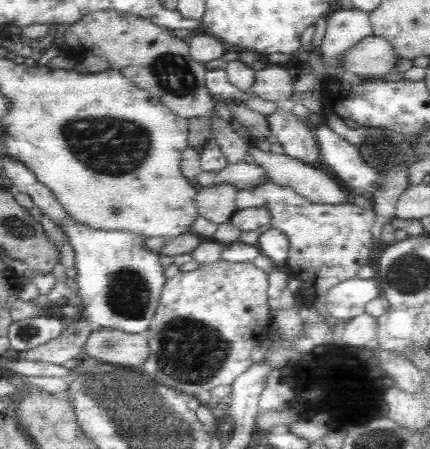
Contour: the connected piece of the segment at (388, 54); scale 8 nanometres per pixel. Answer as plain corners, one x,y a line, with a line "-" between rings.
371,34
349,48
341,63
345,65
345,71
367,79
378,79
395,71
399,59
388,40

